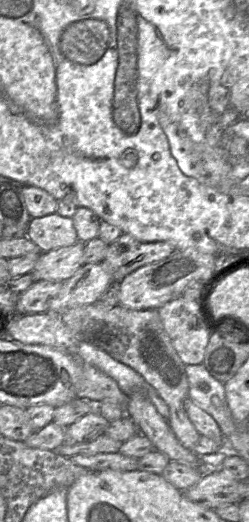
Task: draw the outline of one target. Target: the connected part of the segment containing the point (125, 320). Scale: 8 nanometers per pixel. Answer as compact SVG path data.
M93 304L67 309L59 315L59 318L80 341L92 341L92 337L104 333L98 336L103 341L100 347L115 360L139 373L148 387L156 390L169 408L168 424L175 436L185 448L194 450L200 434L184 408L184 401L189 393L185 364L165 332L158 310L130 310L120 305L113 308L102 308Z

